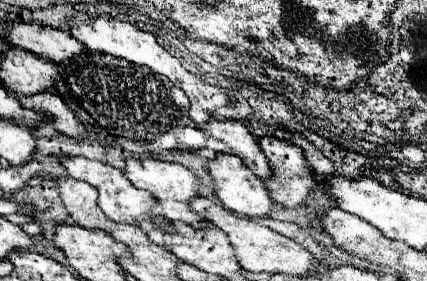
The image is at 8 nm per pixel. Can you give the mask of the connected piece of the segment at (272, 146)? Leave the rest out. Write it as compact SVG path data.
M263 136L263 138L259 140L259 146L261 146L261 150L265 152L265 156L269 158L271 168L273 168L273 178L271 178L271 180L265 180L271 198L273 198L277 204L285 206L285 208L293 208L293 206L301 204L301 202L309 196L309 192L313 192L313 190L317 188L315 172L313 172L311 164L307 162L303 150L297 148L297 146L291 144L291 142L279 140L279 138L275 138L275 136Z

